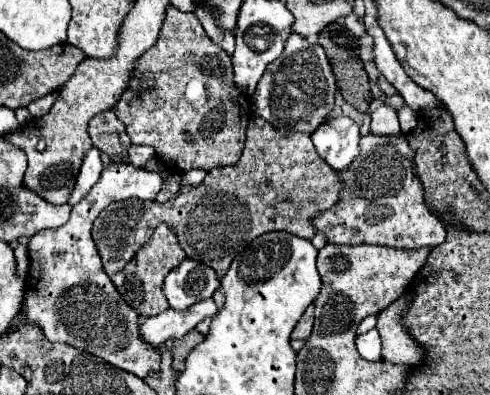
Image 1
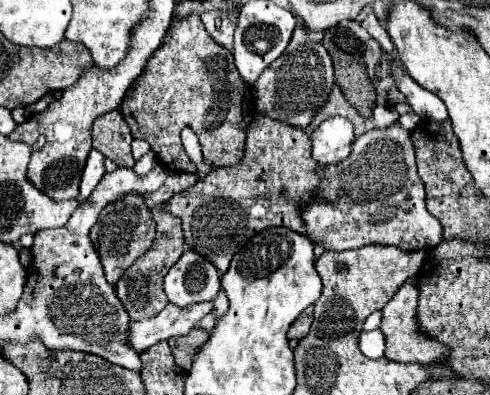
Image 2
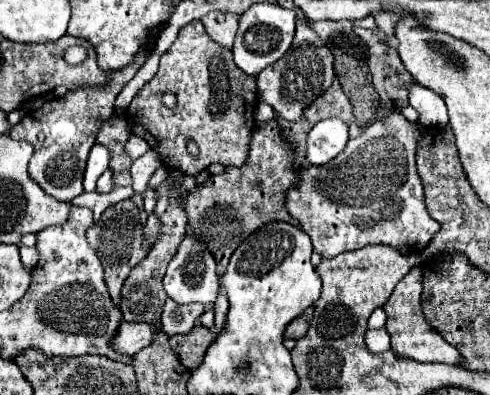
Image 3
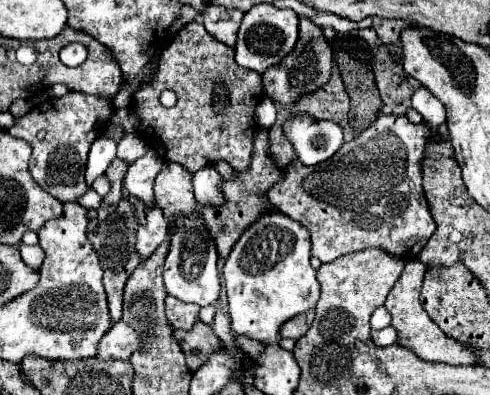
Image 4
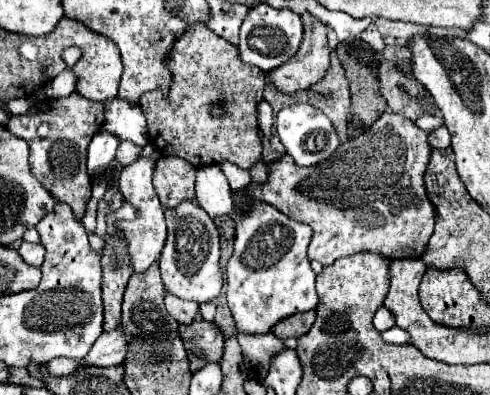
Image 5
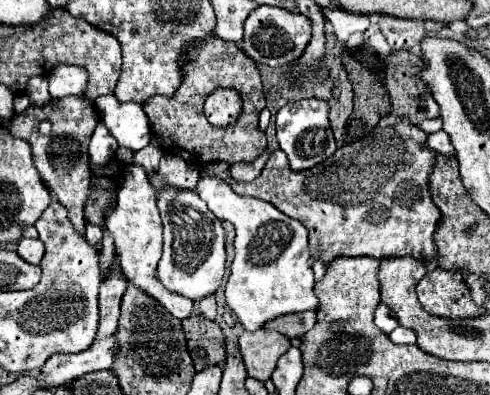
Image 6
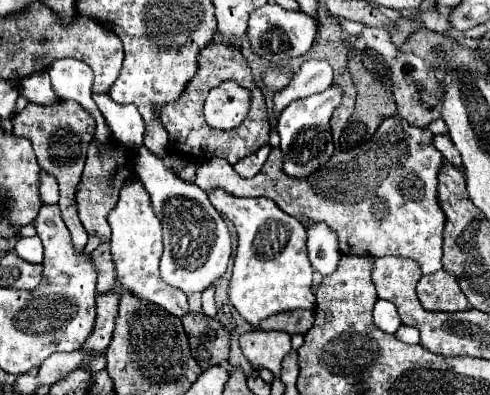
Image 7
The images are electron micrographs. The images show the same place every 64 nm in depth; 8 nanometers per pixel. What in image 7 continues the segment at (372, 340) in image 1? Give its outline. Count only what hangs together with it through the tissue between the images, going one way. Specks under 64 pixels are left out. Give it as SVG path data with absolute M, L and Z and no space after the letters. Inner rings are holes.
M400 326L394 334L400 342L406 342L406 344L418 344L420 342L420 336L418 336L418 330L412 328L412 326Z

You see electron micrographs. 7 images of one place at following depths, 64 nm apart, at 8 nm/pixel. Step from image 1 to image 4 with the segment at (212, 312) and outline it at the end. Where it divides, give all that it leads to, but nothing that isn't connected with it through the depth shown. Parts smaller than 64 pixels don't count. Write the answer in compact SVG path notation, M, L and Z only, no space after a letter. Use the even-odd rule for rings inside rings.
M172 296L166 298L166 318L172 330L190 330L196 324L200 306L184 304ZM118 322L110 328L110 332L100 342L98 360L128 360L132 352L140 348L140 336L134 328L126 326L124 322Z

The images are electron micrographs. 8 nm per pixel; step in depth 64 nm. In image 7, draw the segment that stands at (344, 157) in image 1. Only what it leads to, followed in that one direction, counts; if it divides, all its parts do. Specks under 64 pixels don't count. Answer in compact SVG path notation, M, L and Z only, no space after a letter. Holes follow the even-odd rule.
M330 86L320 94L312 94L306 98L298 98L290 102L278 116L278 134L280 134L280 150L284 154L284 170L288 176L306 178L316 168L320 168L334 154L334 142L330 132L330 116L342 102L342 90L338 86Z

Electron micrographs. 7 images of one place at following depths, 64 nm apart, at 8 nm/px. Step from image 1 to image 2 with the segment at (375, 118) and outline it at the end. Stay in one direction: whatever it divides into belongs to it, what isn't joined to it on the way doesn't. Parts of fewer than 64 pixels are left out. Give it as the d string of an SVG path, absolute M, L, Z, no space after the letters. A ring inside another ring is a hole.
M386 106L374 108L374 126L376 128L390 128L396 122L398 122L398 112L394 108L386 108Z

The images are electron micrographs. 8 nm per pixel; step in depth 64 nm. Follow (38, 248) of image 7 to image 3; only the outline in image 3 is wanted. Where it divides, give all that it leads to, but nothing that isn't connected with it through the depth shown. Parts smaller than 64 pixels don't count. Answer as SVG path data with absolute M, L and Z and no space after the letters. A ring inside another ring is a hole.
M20 246L20 260L22 260L24 268L34 268L34 264L38 264L38 250Z

